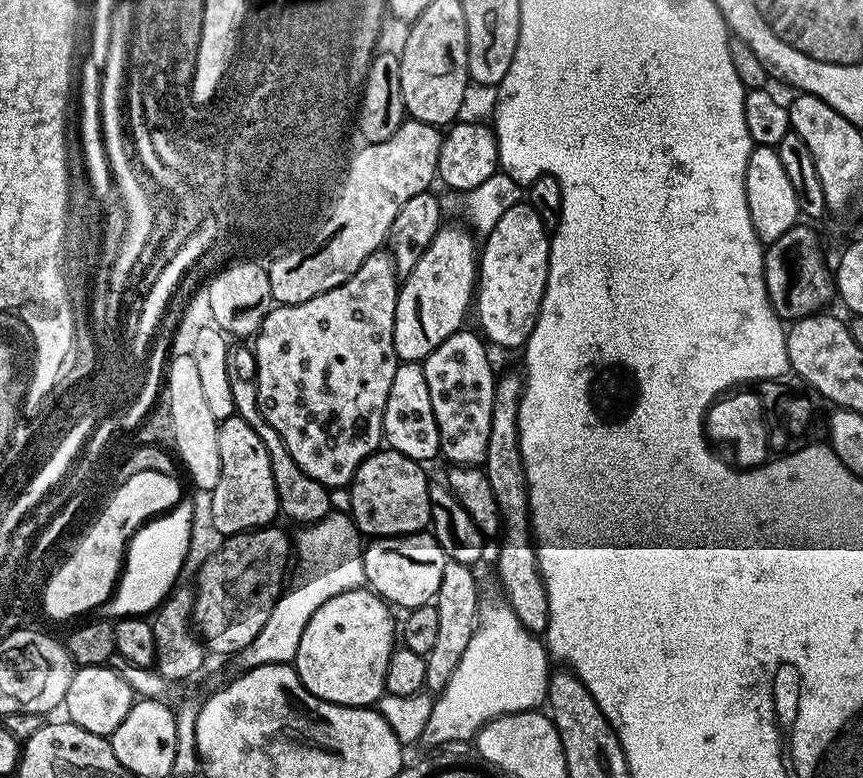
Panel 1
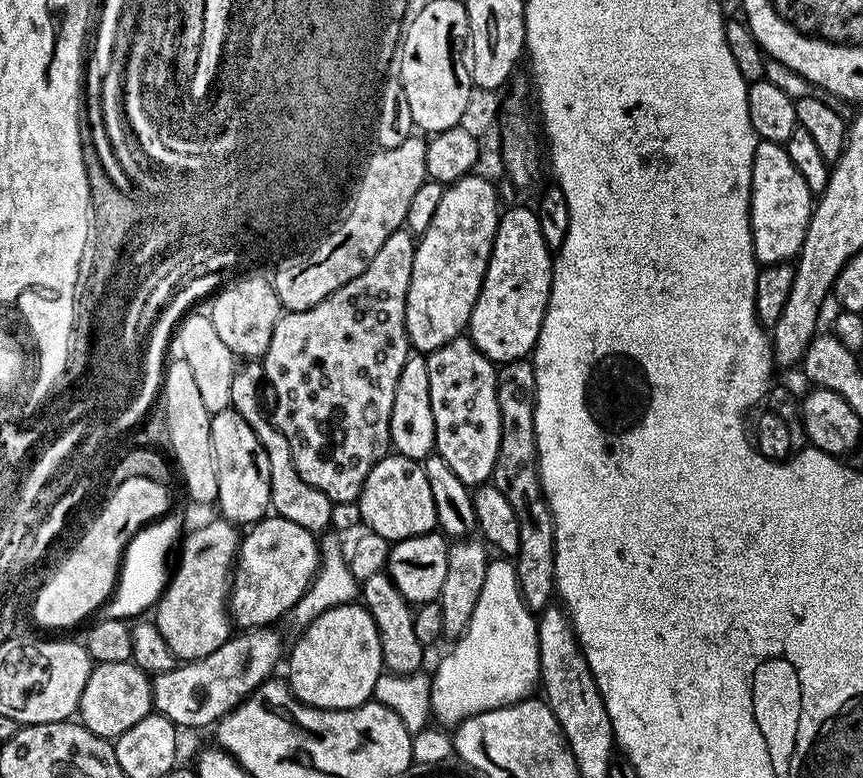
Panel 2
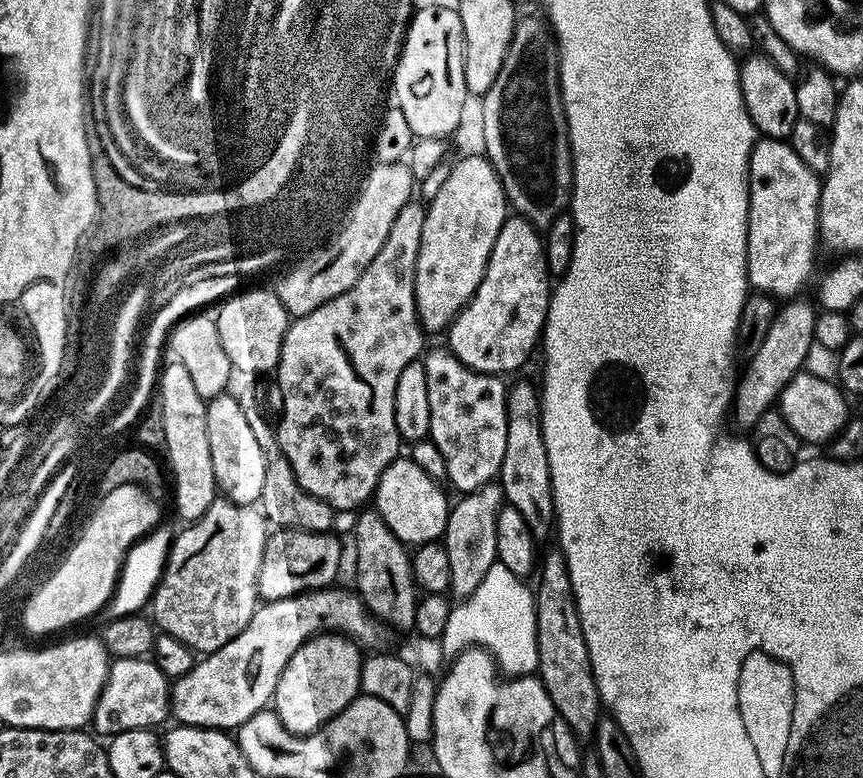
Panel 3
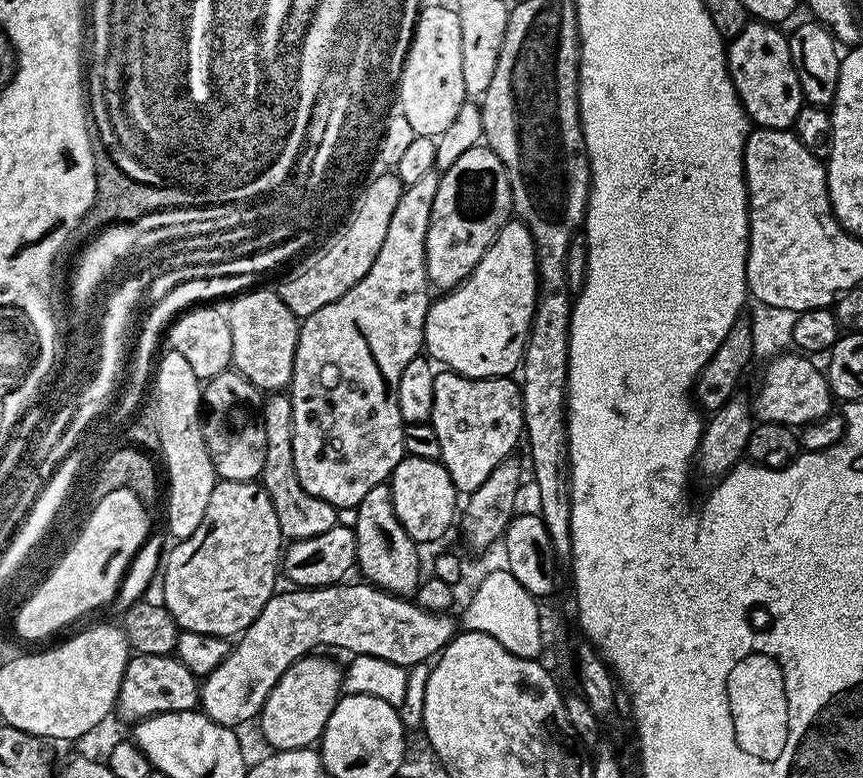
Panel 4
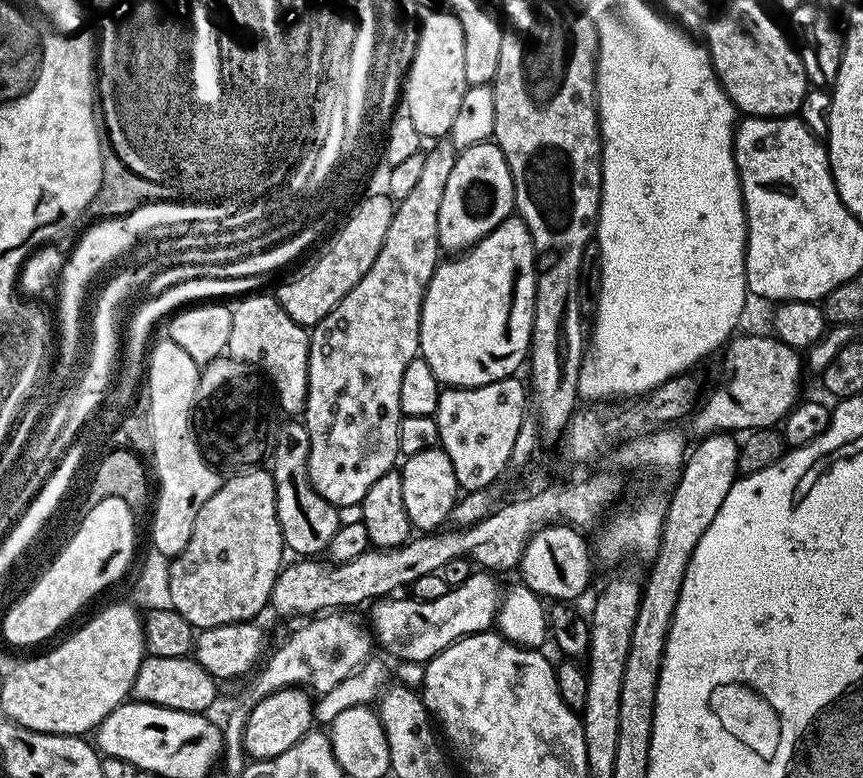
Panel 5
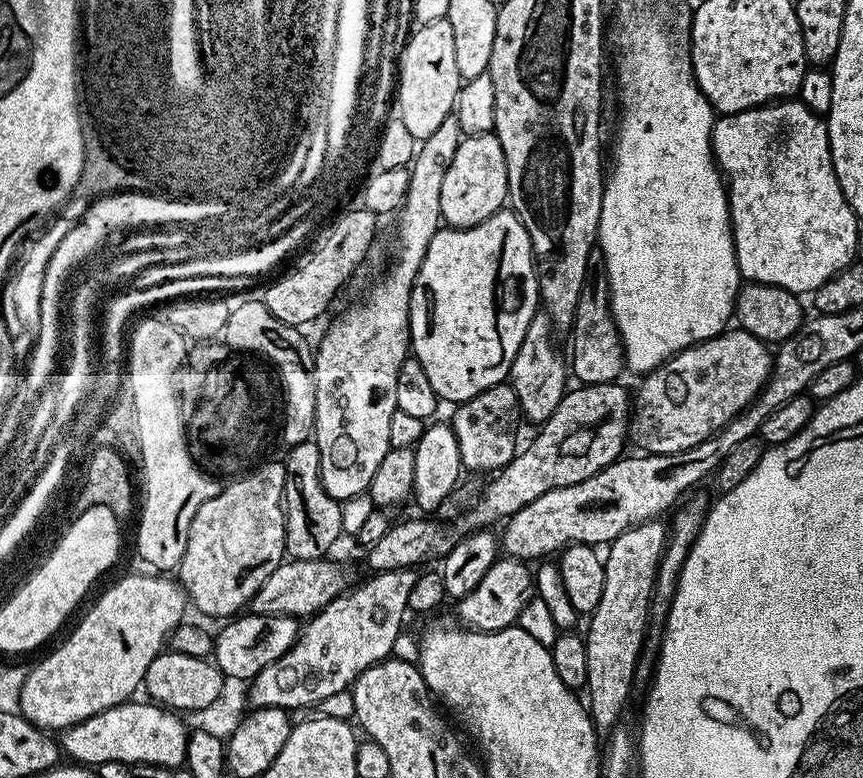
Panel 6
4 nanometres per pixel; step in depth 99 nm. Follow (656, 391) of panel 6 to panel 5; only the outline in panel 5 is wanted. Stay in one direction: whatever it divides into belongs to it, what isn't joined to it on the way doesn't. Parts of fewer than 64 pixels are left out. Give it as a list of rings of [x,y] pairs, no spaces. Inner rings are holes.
[[[772,334],[740,335],[733,335],[728,341],[722,352],[724,365],[720,368],[716,385],[706,392],[698,407],[691,413],[693,437],[703,438],[713,432],[740,434],[745,430],[776,428],[801,399],[801,353],[786,346]]]

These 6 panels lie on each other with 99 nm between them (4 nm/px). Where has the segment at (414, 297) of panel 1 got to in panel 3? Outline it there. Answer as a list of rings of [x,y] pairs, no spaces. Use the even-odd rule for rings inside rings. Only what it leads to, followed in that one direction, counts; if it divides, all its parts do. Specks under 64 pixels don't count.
[[[487,155],[469,156],[450,167],[450,178],[427,205],[422,242],[414,274],[420,326],[425,333],[443,333],[468,305],[486,274],[494,242],[510,215],[508,197]]]

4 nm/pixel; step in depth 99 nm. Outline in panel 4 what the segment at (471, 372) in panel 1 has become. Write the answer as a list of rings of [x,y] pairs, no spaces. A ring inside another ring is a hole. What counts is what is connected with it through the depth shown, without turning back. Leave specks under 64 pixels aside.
[[[451,370],[437,371],[436,377],[434,378],[434,406],[432,407],[430,423],[434,434],[438,434],[438,446],[440,447],[439,461],[450,474],[457,493],[467,494],[478,490],[478,486],[482,486],[482,482],[486,482],[486,478],[490,478],[490,474],[494,471],[494,466],[498,466],[498,462],[509,459],[515,453],[512,451],[515,450],[516,443],[519,440],[521,443],[522,433],[524,431],[524,411],[522,410],[522,394],[520,393],[519,383],[512,376],[491,376],[490,378],[475,380],[469,376],[459,376],[459,374]]]

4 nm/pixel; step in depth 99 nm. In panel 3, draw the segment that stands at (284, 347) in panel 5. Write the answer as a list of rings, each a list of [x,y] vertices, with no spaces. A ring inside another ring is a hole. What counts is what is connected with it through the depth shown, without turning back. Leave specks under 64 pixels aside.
[[[256,288],[253,292],[237,291],[229,295],[220,305],[220,312],[224,315],[224,320],[219,321],[220,337],[222,338],[222,350],[230,358],[233,369],[240,372],[268,372],[275,369],[276,363],[280,360],[282,354],[282,342],[284,341],[283,331],[277,332],[236,332],[240,324],[272,324],[276,316],[285,315],[284,307],[279,298],[276,297],[275,291],[264,288]]]

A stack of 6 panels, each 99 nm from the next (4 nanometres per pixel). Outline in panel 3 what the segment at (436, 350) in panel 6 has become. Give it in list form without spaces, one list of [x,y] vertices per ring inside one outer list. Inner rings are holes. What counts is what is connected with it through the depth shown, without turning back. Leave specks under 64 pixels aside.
[[[509,215],[478,290],[446,329],[447,347],[475,372],[512,372],[527,362],[535,344],[537,347],[548,318],[549,299],[550,273],[541,233],[523,216]]]

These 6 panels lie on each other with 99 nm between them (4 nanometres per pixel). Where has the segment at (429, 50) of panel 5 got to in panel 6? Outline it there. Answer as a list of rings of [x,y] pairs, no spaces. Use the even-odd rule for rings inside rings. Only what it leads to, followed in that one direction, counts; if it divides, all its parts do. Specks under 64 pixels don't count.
[[[445,18],[419,25],[409,35],[408,43],[398,57],[398,117],[406,124],[416,142],[430,138],[430,134],[434,134],[434,130],[438,130],[438,126],[442,126],[442,122],[446,122],[446,118],[453,115],[461,83],[458,61],[454,55],[454,30],[450,30],[450,22]]]

